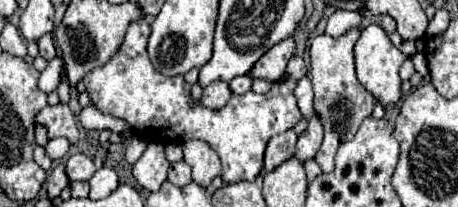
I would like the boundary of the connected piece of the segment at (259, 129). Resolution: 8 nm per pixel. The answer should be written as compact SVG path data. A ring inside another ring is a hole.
M146 18L130 22L116 54L104 66L94 68L84 76L86 92L94 106L102 114L126 120L134 128L134 134L146 142L180 144L192 138L206 142L222 160L222 180L226 184L254 180L262 172L268 140L290 130L302 118L294 98L296 80L274 82L268 94L232 94L222 110L210 110L190 98L192 86L184 76L164 76L152 66L146 50L148 38L150 22L146 22Z

